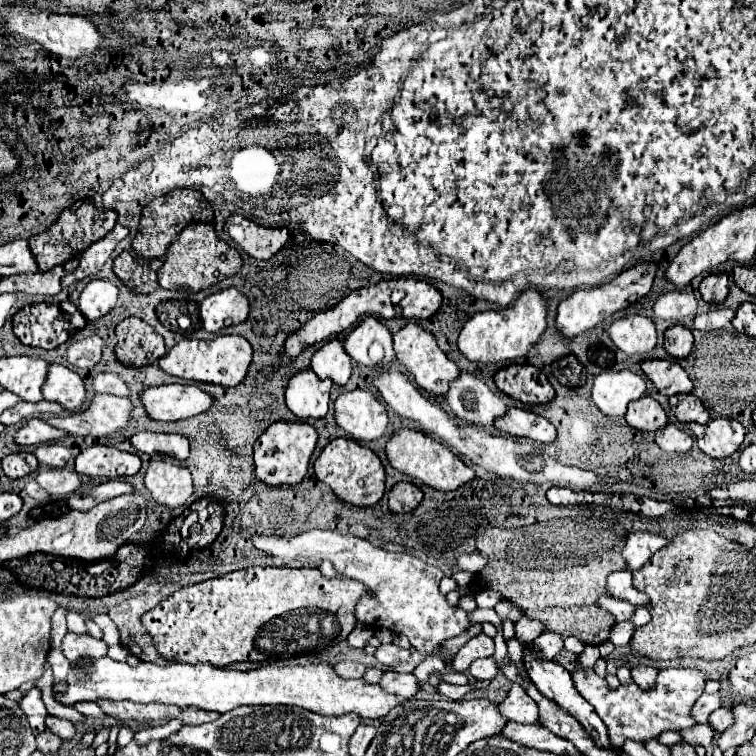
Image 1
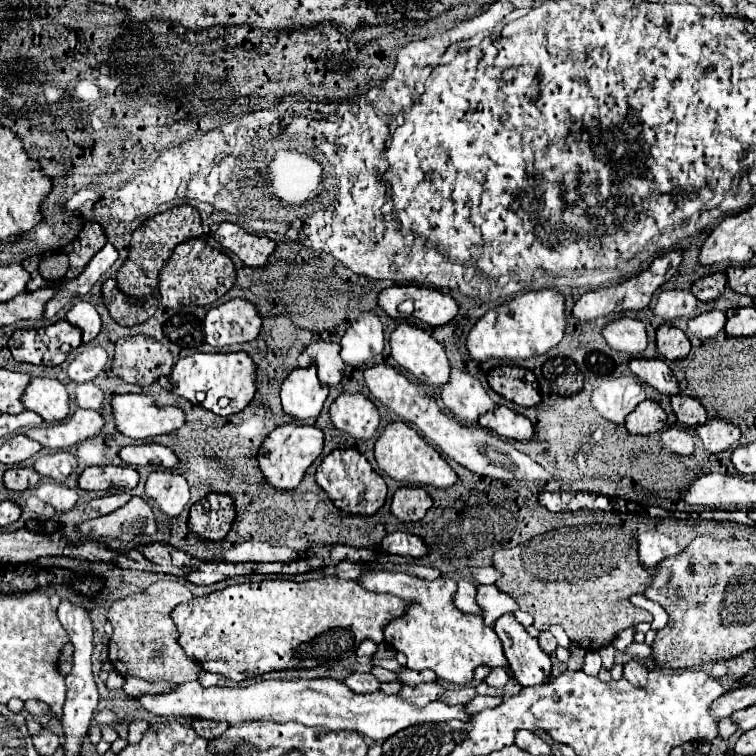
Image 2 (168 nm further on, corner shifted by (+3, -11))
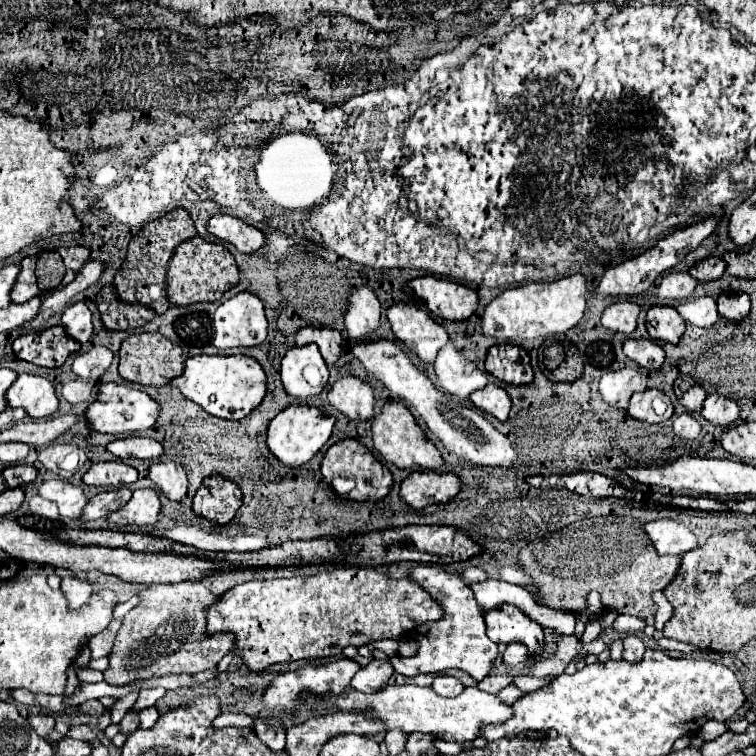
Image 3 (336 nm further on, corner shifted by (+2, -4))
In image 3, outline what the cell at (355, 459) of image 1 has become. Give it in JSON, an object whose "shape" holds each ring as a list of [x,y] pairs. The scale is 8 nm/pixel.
{"shape":[[[344,439],[334,443],[324,459],[322,459],[322,475],[326,483],[332,483],[334,477],[346,477],[356,483],[356,489],[352,491],[352,501],[380,501],[384,499],[392,489],[392,473],[388,467],[384,467],[360,441],[356,439]]]}

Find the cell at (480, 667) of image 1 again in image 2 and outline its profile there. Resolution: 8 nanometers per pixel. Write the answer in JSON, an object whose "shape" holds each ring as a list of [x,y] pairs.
{"shape":[[[493,668],[491,674],[485,678],[485,682],[493,688],[503,688],[507,684],[507,680],[509,680],[509,672],[505,668]]]}

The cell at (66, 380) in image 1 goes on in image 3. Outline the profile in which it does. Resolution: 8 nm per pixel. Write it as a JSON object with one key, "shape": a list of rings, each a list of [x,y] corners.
{"shape":[[[22,373],[6,393],[10,407],[22,407],[34,419],[50,417],[58,411],[58,395],[52,381],[38,375]]]}

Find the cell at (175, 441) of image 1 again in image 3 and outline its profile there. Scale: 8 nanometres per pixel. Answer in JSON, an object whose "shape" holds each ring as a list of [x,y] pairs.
{"shape":[[[124,437],[116,439],[108,445],[108,451],[120,459],[126,457],[136,457],[136,459],[158,459],[164,455],[164,449],[158,441],[154,439],[144,439],[144,437]]]}

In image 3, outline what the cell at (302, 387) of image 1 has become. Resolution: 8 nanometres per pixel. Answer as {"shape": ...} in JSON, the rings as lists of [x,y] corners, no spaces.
{"shape":[[[316,345],[292,347],[282,359],[282,385],[294,399],[312,399],[328,383],[328,367]]]}

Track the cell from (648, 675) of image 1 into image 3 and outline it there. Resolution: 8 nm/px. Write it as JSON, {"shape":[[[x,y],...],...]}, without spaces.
{"shape":[[[628,635],[624,639],[624,655],[622,655],[622,659],[628,661],[628,663],[638,663],[638,661],[642,661],[644,651],[646,651],[646,647],[644,647],[642,639],[638,635]]]}

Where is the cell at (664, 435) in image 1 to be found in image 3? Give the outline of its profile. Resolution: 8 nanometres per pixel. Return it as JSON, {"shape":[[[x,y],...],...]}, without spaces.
{"shape":[[[682,413],[680,417],[676,417],[672,429],[682,439],[696,439],[700,435],[700,423],[690,413]]]}

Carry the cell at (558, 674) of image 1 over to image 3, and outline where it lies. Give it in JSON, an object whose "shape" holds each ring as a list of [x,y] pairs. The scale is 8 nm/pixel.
{"shape":[[[502,605],[484,613],[488,625],[488,637],[496,643],[522,643],[528,647],[528,655],[534,657],[544,651],[544,631],[542,627],[526,617],[514,605]]]}

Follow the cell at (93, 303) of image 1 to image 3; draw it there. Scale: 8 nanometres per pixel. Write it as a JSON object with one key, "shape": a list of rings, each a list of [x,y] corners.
{"shape":[[[84,301],[70,305],[62,315],[62,325],[66,327],[66,333],[72,339],[76,339],[80,343],[88,343],[92,337],[92,331],[94,331],[92,313],[90,313],[88,305]]]}

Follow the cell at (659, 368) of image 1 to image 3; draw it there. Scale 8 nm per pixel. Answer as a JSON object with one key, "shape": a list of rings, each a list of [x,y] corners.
{"shape":[[[626,339],[624,353],[644,369],[660,369],[664,363],[664,349],[654,341]]]}

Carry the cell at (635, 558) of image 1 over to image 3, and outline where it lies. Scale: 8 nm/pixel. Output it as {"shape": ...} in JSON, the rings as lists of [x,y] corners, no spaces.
{"shape":[[[674,519],[650,521],[644,525],[644,531],[660,555],[682,555],[696,547],[694,533]]]}

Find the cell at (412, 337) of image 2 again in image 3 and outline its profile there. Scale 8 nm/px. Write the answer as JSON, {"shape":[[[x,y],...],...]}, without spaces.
{"shape":[[[398,303],[398,305],[392,305],[386,313],[388,321],[390,321],[390,327],[394,331],[394,337],[398,341],[402,341],[406,345],[406,349],[410,349],[414,355],[418,355],[418,359],[422,363],[434,363],[438,351],[448,343],[448,333],[442,325],[436,325],[436,321],[422,309],[416,309],[412,305],[404,305],[404,303]]]}

